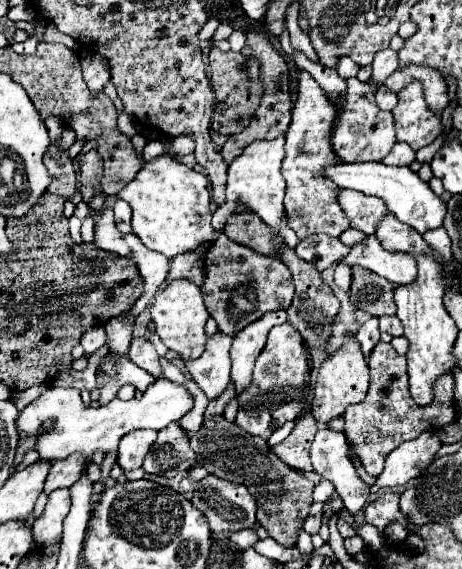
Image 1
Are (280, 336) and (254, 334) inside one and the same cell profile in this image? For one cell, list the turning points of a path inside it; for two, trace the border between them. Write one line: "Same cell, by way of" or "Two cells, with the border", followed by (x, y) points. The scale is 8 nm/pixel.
Two cells, with the border (237, 395), (240, 395), (252, 384), (255, 363), (266, 345), (270, 330), (280, 324), (285, 324), (287, 321)

